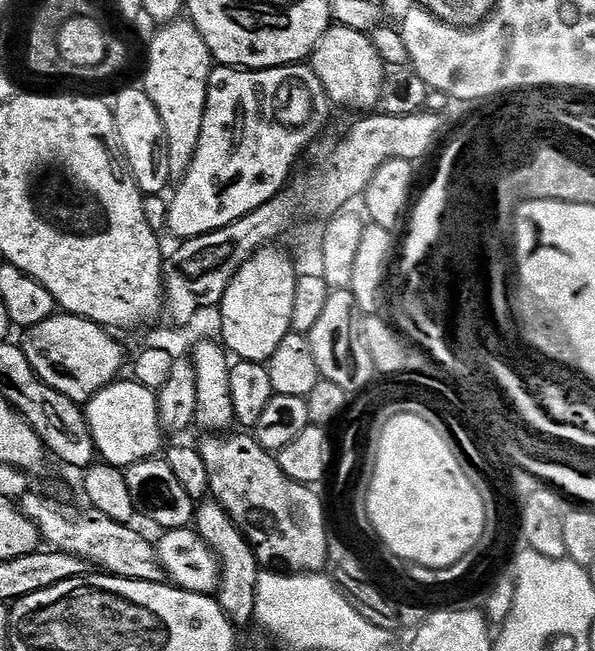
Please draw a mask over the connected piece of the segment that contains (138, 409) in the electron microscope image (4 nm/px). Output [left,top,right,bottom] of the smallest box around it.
[84,378,166,470]

